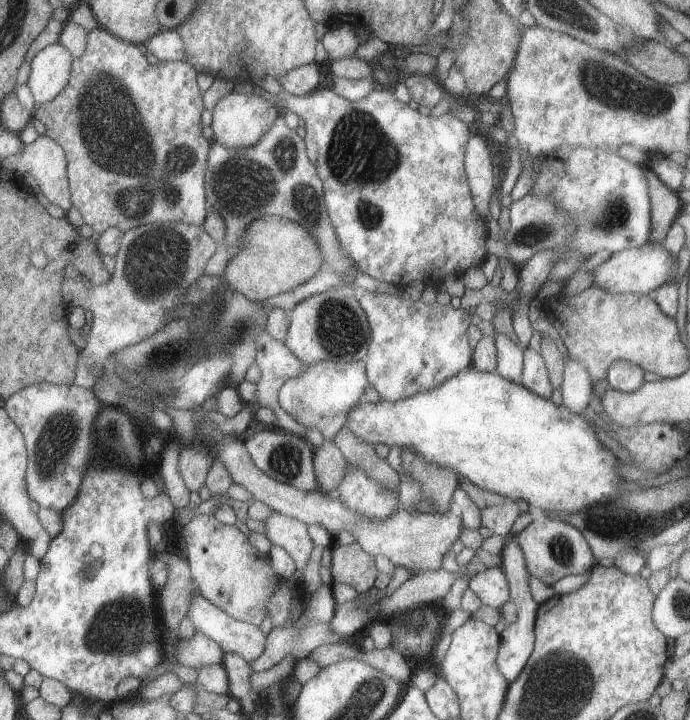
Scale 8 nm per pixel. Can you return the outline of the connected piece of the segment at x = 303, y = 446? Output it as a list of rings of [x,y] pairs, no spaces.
[[[275,426],[274,430],[257,431],[245,441],[245,446],[256,467],[273,480],[305,492],[314,491],[319,486],[313,466],[314,447],[306,439]]]

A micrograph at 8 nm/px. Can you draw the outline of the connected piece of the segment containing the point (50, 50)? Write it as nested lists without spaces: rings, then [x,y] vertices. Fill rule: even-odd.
[[[59,42],[40,50],[34,56],[27,86],[34,96],[36,106],[60,95],[69,82],[73,60],[70,52]]]

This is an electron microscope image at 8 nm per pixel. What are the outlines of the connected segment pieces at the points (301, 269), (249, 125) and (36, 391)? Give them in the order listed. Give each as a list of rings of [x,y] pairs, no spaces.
[[[267,215],[255,219],[245,229],[245,235],[243,240],[240,240],[240,244],[243,245],[239,248],[237,254],[231,257],[222,276],[232,289],[251,302],[260,303],[281,293],[293,291],[298,286],[308,282],[320,270],[325,269],[320,248],[312,234],[308,233],[306,228],[283,217]]]
[[[232,91],[223,96],[213,110],[214,140],[228,149],[246,149],[256,145],[279,118],[281,110],[265,98]]]
[[[44,382],[16,392],[5,403],[3,408],[25,439],[29,498],[61,513],[77,498],[85,478],[95,448],[94,422],[102,404],[93,390]]]

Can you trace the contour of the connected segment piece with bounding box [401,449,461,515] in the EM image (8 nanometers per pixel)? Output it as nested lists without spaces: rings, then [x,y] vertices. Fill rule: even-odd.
[[[411,449],[401,450],[401,460],[403,474],[417,481],[422,500],[431,503],[433,511],[428,514],[444,515],[453,510],[453,495],[461,482],[451,469],[427,462]]]

